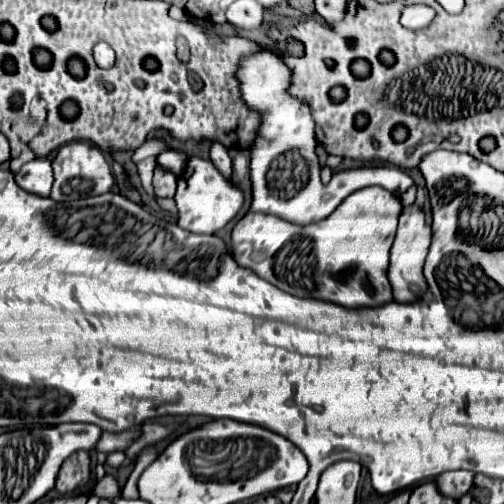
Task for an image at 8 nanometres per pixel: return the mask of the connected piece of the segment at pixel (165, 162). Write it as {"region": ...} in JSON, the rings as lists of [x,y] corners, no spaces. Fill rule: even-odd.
{"region":[[[174,151],[164,152],[156,159],[157,165],[176,174],[177,177],[184,171],[187,161],[188,157],[186,155],[181,155]]]}

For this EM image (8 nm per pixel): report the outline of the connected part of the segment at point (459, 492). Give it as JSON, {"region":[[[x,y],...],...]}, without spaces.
{"region":[[[456,470],[456,472],[440,474],[436,478],[436,484],[442,490],[442,494],[446,494],[450,498],[460,498],[472,488],[472,478],[474,478],[474,474],[464,472],[464,470]]]}

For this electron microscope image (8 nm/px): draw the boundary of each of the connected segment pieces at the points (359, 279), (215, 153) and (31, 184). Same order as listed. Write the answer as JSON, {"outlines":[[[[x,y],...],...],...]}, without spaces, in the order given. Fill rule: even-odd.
{"outlines":[[[[382,186],[352,192],[328,218],[308,226],[296,226],[272,214],[248,212],[232,230],[234,260],[300,298],[324,298],[346,308],[382,306],[392,300],[386,270],[400,212],[400,198]]],[[[218,140],[210,142],[210,160],[214,162],[214,166],[218,166],[218,170],[222,170],[222,174],[226,174],[230,178],[232,160],[228,156],[228,148],[224,144],[220,144]]],[[[34,158],[32,162],[24,164],[20,172],[16,174],[16,182],[22,190],[38,194],[38,196],[48,196],[52,188],[52,168],[48,158]]]]}

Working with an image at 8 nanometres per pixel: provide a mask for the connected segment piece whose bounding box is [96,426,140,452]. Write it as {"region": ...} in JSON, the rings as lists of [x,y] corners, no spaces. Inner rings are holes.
{"region":[[[138,426],[122,432],[122,434],[110,434],[110,432],[104,432],[100,442],[98,442],[98,452],[116,452],[116,450],[124,450],[128,448],[128,444],[138,436]]]}

